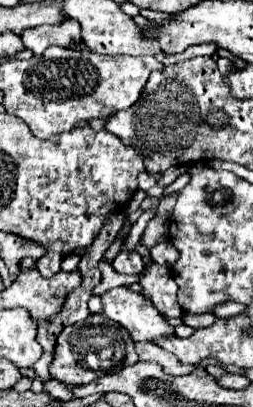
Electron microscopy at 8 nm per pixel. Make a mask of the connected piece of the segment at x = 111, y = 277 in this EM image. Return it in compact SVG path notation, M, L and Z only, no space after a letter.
M104 259L99 263L100 271L102 271L102 281L98 283L96 289L92 289L92 295L100 295L100 293L106 293L108 289L116 287L116 285L132 285L132 283L138 283L138 279L142 277L142 273L138 275L120 275L112 269L110 263L106 263Z

